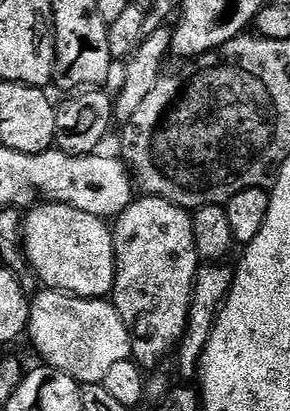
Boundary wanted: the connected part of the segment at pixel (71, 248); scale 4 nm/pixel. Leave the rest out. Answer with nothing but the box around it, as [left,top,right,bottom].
[24,203,116,299]

